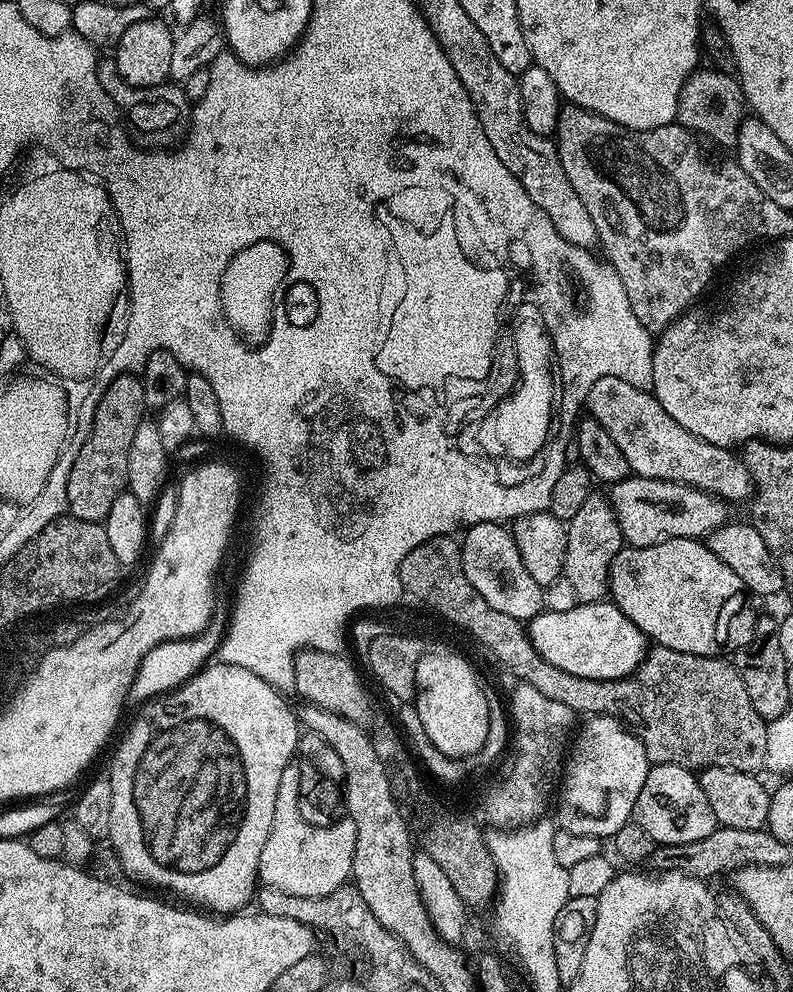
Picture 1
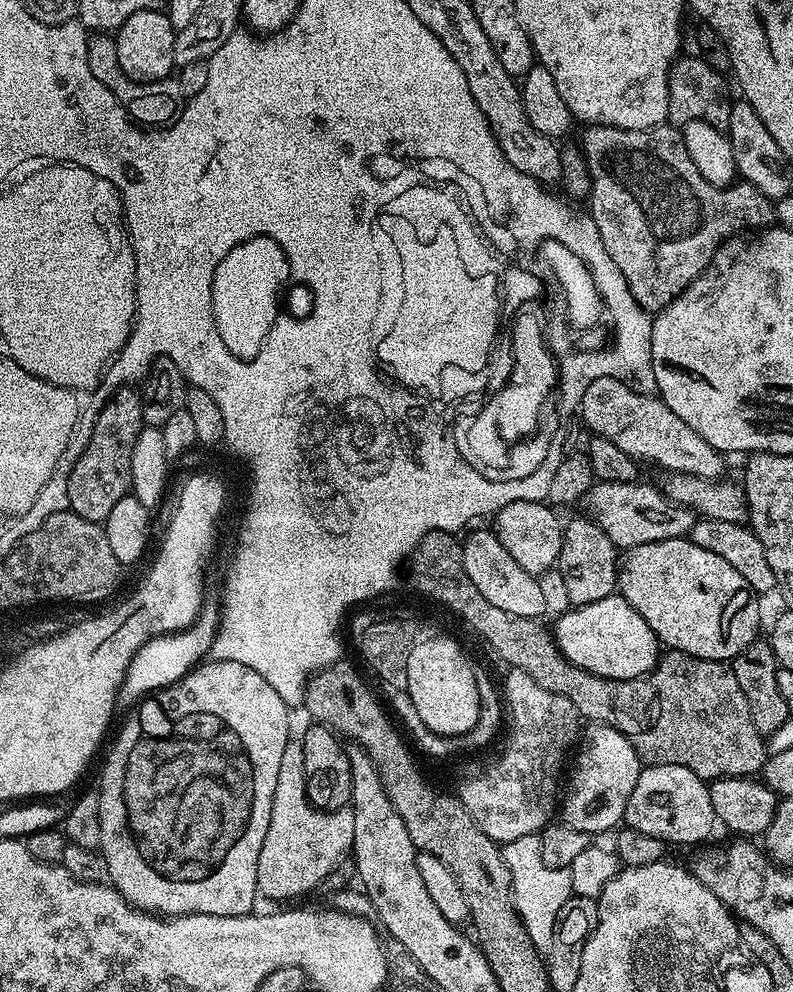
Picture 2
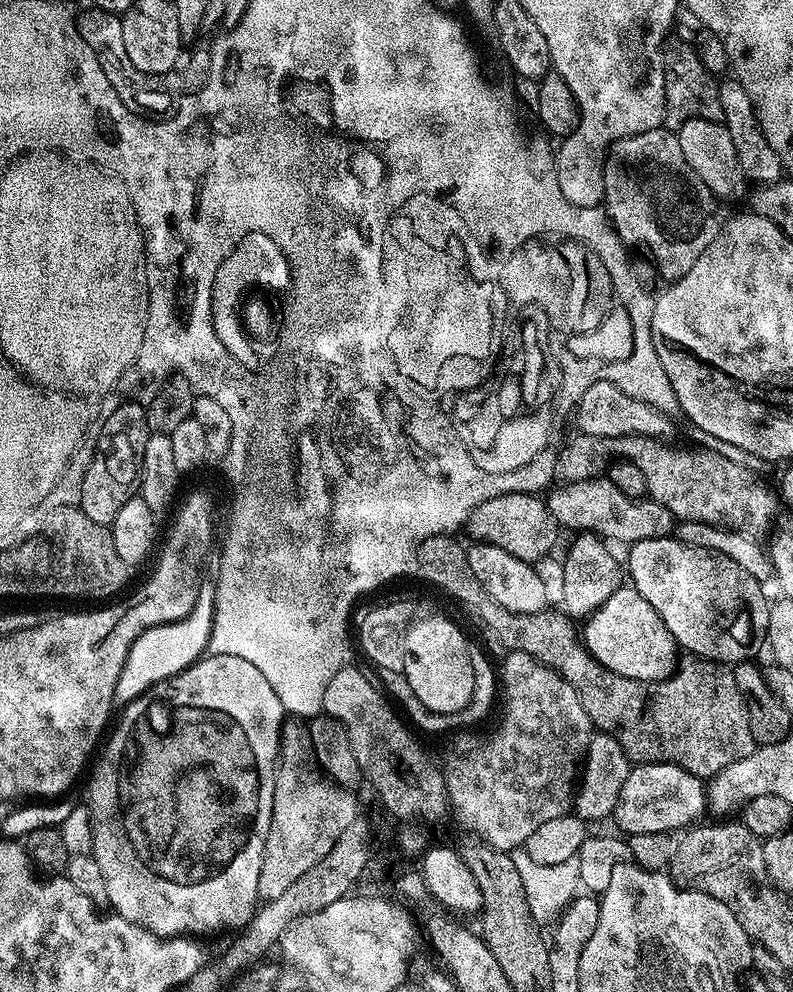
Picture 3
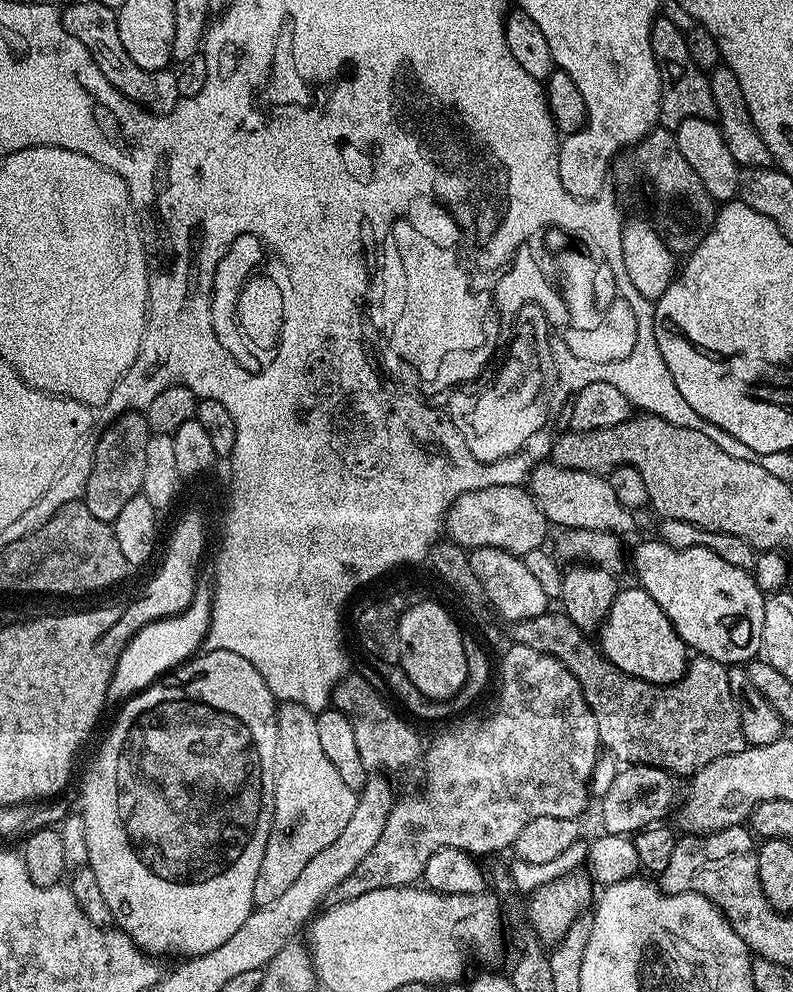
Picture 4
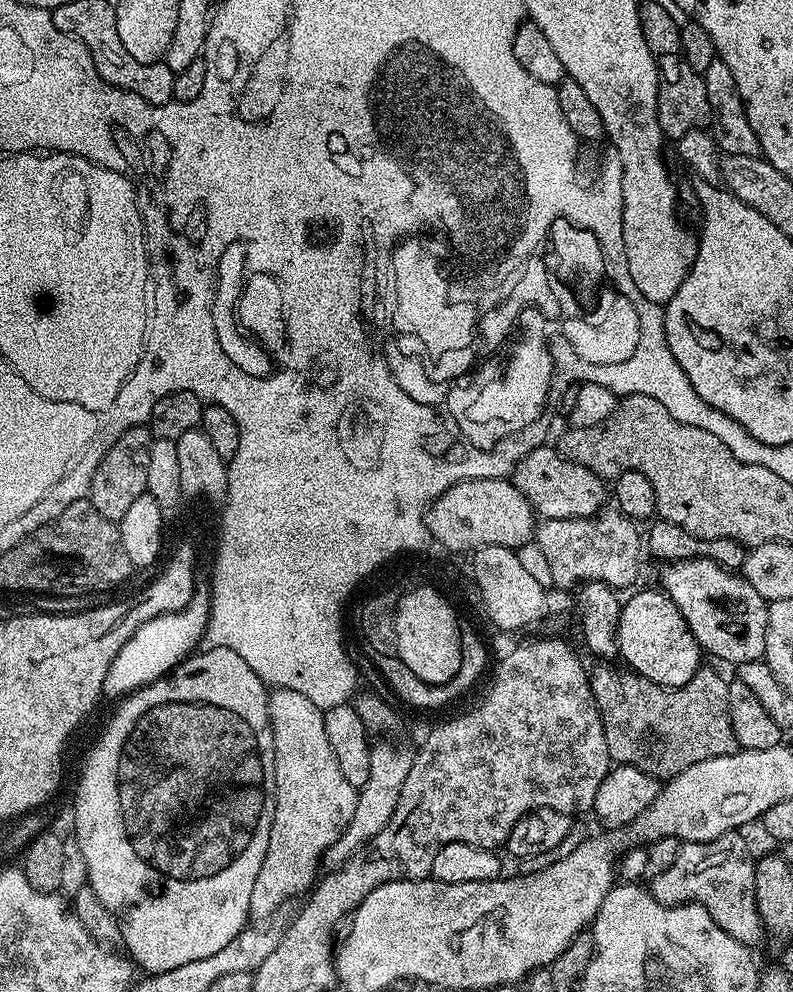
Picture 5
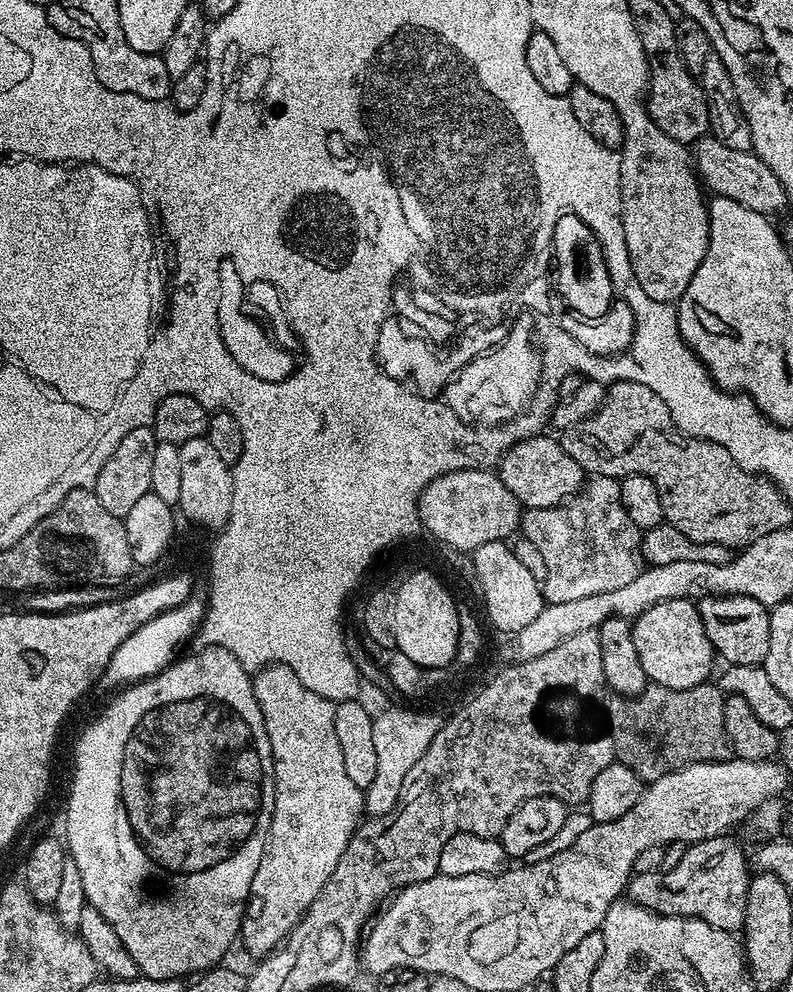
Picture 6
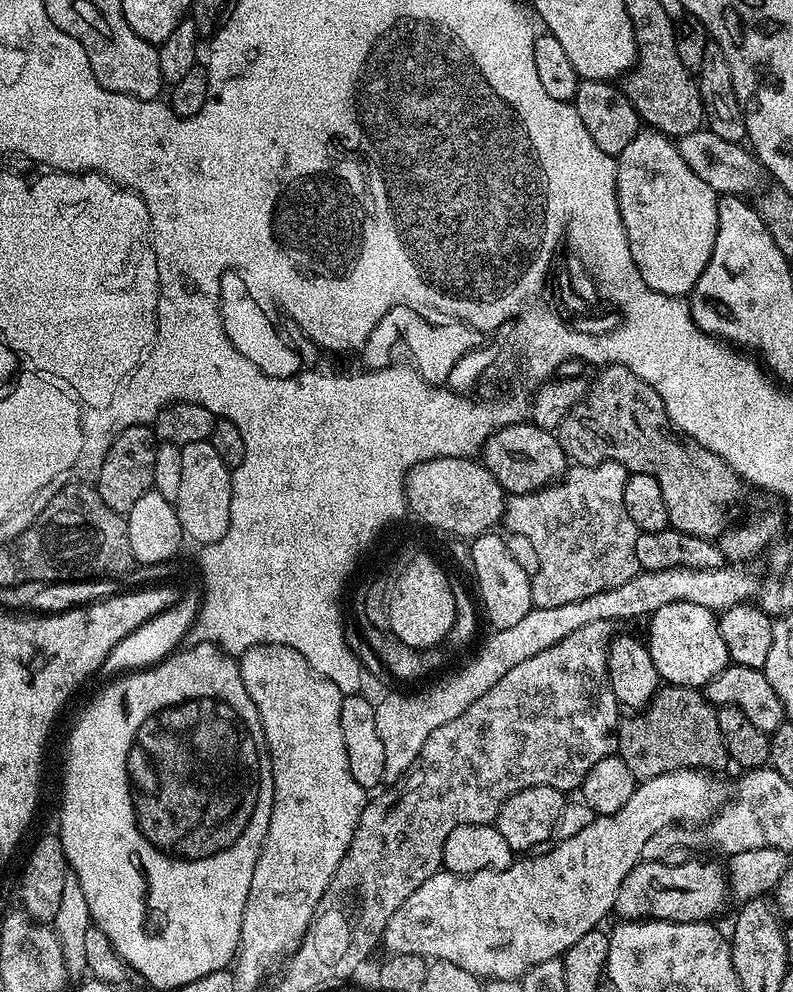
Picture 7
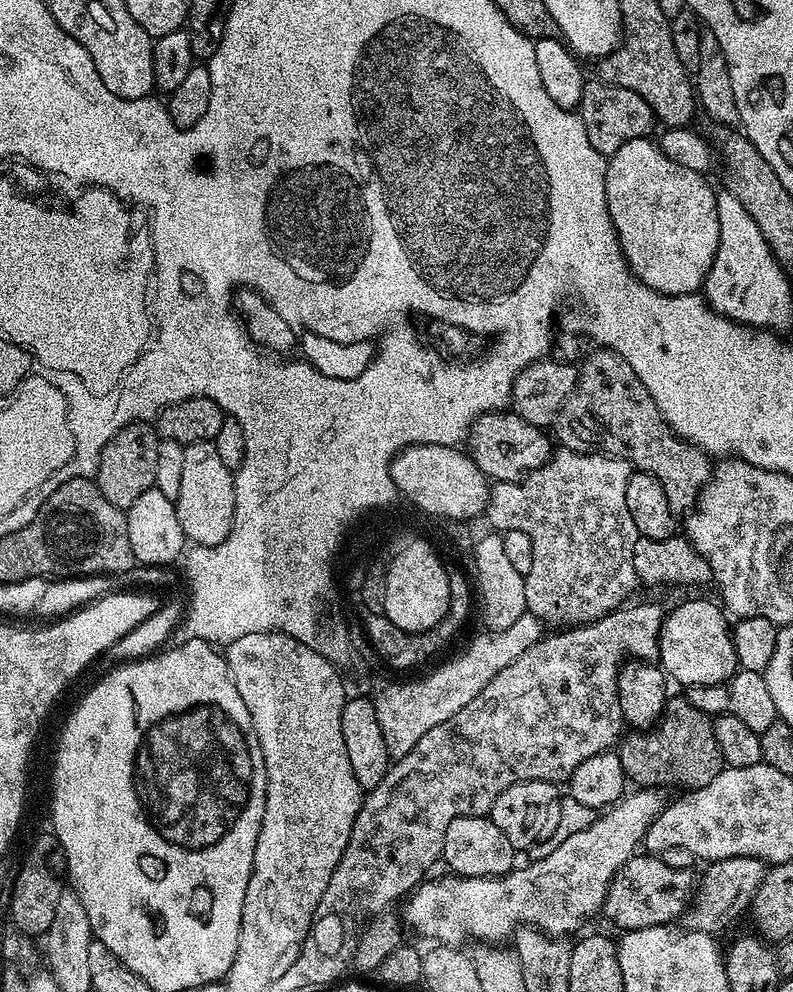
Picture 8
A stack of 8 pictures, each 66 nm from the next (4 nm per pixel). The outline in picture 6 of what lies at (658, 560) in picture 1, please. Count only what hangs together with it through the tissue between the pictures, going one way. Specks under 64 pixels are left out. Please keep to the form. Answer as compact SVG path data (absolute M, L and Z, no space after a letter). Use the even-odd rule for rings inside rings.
M705 595L698 604L700 617L710 638L713 653L724 659L725 665L763 665L766 650L770 650L770 612L762 602L746 596Z

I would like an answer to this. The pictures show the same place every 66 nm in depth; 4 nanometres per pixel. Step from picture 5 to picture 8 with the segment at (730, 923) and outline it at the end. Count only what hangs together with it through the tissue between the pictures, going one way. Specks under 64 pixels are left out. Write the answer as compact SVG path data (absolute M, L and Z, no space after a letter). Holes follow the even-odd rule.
M637 854L629 858L614 874L614 878L608 887L608 893L604 899L602 916L605 916L612 924L617 924L620 930L634 928L658 928L671 925L683 917L684 909L688 907L694 895L694 876L686 868L666 866L666 862L660 860L656 854Z

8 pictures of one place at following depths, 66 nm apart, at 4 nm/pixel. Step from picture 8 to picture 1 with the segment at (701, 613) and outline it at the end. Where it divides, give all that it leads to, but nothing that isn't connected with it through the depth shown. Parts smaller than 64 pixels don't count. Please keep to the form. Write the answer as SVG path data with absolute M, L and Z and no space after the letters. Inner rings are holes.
M611 602L581 604L565 612L540 612L526 624L534 650L550 666L578 678L620 680L630 676L648 654L650 641L622 610Z

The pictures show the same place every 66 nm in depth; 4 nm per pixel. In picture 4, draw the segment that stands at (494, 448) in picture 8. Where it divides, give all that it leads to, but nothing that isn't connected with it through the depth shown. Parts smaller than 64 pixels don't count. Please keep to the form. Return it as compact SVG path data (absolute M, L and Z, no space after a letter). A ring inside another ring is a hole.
M551 462L537 464L530 473L530 491L549 525L557 529L594 530L621 534L632 524L633 513L614 498L610 482L599 472L570 470Z

